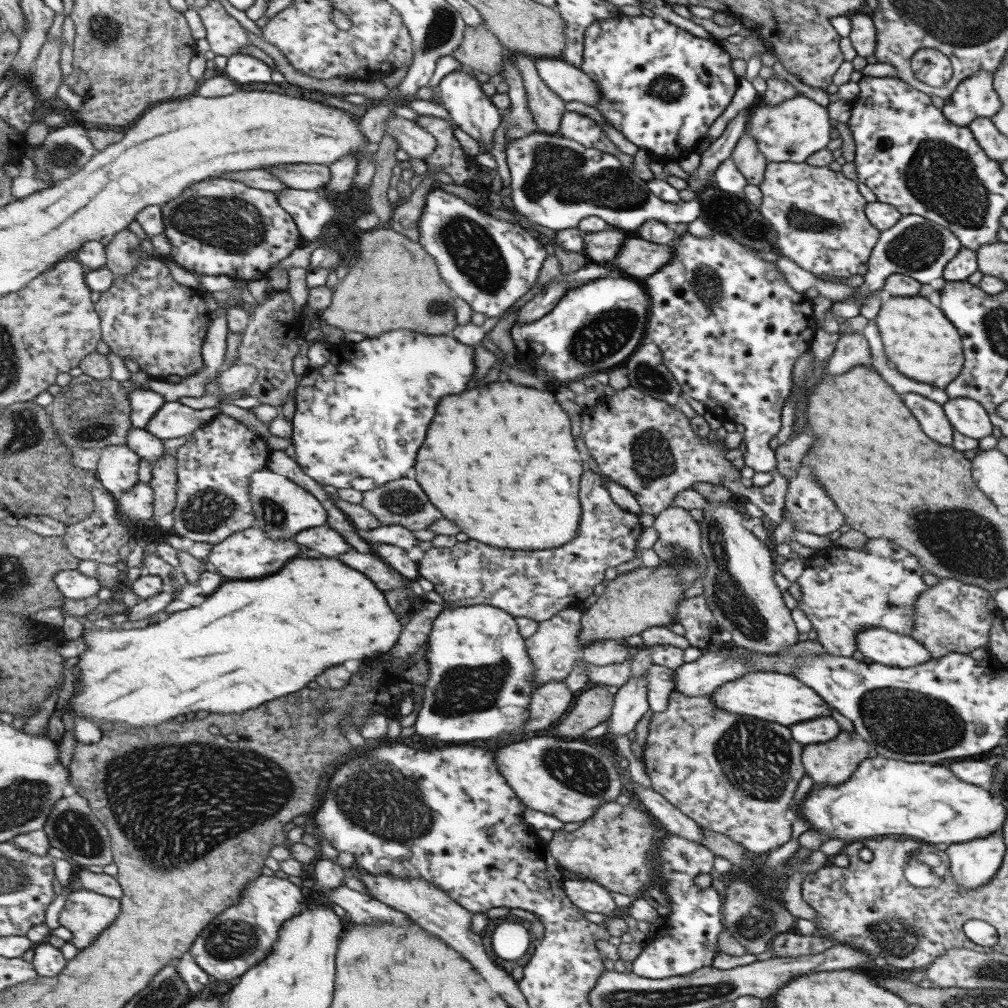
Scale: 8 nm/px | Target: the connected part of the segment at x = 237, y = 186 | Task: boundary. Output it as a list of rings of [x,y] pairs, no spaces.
[[[217,177],[196,182],[185,189],[179,198],[162,205],[165,235],[172,251],[171,261],[195,275],[222,276],[244,281],[267,278],[267,272],[281,260],[309,241],[303,239],[296,219],[280,205],[280,198],[273,191],[259,190],[240,180]]]

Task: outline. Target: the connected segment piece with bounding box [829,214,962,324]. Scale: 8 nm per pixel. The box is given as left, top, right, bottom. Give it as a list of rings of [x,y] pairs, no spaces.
[[[915,214],[902,215],[894,226],[879,234],[869,254],[863,283],[857,288],[857,298],[855,300],[835,301],[829,308],[831,314],[841,324],[845,319],[859,315],[860,302],[857,299],[882,289],[887,276],[893,273],[907,275],[917,280],[920,285],[929,285],[931,280],[941,278],[944,267],[961,248],[957,238],[947,228]]]

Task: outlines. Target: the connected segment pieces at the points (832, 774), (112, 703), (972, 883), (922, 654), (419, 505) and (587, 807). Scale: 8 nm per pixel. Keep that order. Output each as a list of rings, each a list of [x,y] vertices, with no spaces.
[[[845,730],[823,744],[803,745],[802,768],[813,785],[835,786],[851,778],[853,770],[867,758],[868,745],[853,732]]]
[[[295,558],[291,564],[287,564],[279,574],[265,578],[265,580],[235,580],[235,582],[227,582],[219,587],[217,592],[206,597],[205,601],[197,606],[176,611],[162,617],[157,623],[147,625],[143,628],[131,629],[107,629],[100,628],[97,624],[87,621],[83,624],[83,633],[86,643],[86,649],[82,652],[79,662],[79,670],[83,672],[83,684],[77,686],[77,692],[73,696],[68,696],[65,702],[69,702],[69,710],[75,712],[77,718],[85,718],[89,722],[95,724],[103,724],[103,722],[125,722],[129,726],[159,726],[167,720],[173,720],[175,716],[181,714],[189,714],[193,712],[201,712],[201,710],[209,710],[209,712],[221,712],[221,714],[239,714],[251,708],[257,708],[261,704],[266,704],[279,698],[294,694],[307,688],[309,682],[317,680],[317,676],[321,676],[327,668],[333,668],[337,664],[343,664],[347,660],[363,660],[369,656],[375,656],[379,652],[387,652],[391,650],[396,642],[400,640],[404,626],[410,621],[400,620],[400,618],[391,610],[391,606],[387,604],[385,594],[375,586],[373,580],[369,580],[365,574],[361,574],[359,570],[353,570],[349,566],[345,566],[343,562],[335,560],[335,558],[323,558],[323,560],[305,560],[305,558]]]
[[[995,832],[985,838],[949,844],[943,853],[956,885],[962,889],[974,889],[996,873],[1005,849],[1002,835]]]
[[[865,627],[858,630],[854,637],[856,650],[871,663],[907,668],[931,659],[916,640],[885,628]]]
[[[400,478],[399,480],[388,482],[385,486],[380,486],[375,490],[369,490],[364,494],[362,505],[381,520],[383,525],[400,524],[412,531],[425,530],[429,528],[429,524],[433,524],[433,522],[443,518],[443,512],[433,506],[433,502],[423,492],[423,488],[419,486],[416,478]]]
[[[541,735],[523,738],[495,752],[497,768],[508,779],[527,809],[551,815],[561,822],[586,822],[602,805],[614,802],[624,781],[616,767],[601,750],[561,737]]]

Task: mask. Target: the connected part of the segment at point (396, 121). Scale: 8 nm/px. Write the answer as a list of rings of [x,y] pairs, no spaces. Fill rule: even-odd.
[[[394,116],[386,122],[386,134],[390,134],[402,150],[412,158],[424,159],[437,146],[437,139],[416,121]]]

